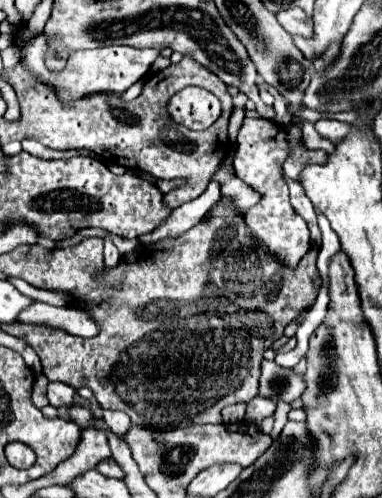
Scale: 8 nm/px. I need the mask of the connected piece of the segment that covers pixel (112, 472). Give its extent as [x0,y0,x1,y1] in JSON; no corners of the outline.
[96,459,124,479]

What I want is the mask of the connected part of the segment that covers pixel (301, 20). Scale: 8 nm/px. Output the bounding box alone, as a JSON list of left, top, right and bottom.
[276,9,312,37]

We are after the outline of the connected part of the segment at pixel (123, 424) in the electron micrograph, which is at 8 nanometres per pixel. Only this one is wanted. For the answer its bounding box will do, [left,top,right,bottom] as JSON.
[102,409,130,435]

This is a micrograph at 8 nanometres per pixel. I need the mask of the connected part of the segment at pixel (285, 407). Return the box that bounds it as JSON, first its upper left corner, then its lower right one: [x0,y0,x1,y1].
[270,401,291,441]

